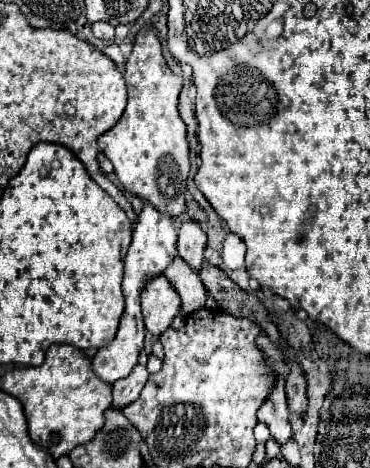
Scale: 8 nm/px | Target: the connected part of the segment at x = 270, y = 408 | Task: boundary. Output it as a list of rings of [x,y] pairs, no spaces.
[[[263,356],[263,362],[265,362],[265,366],[273,372],[273,376],[275,376],[275,386],[273,386],[269,398],[267,398],[267,400],[263,402],[263,406],[259,408],[257,416],[259,416],[261,422],[265,422],[265,424],[269,426],[271,436],[273,436],[279,444],[283,444],[283,442],[287,442],[287,440],[293,436],[291,424],[289,424],[287,398],[285,398],[285,378],[283,378],[283,374],[277,370],[277,366],[275,366],[275,362],[273,362],[271,358]]]

